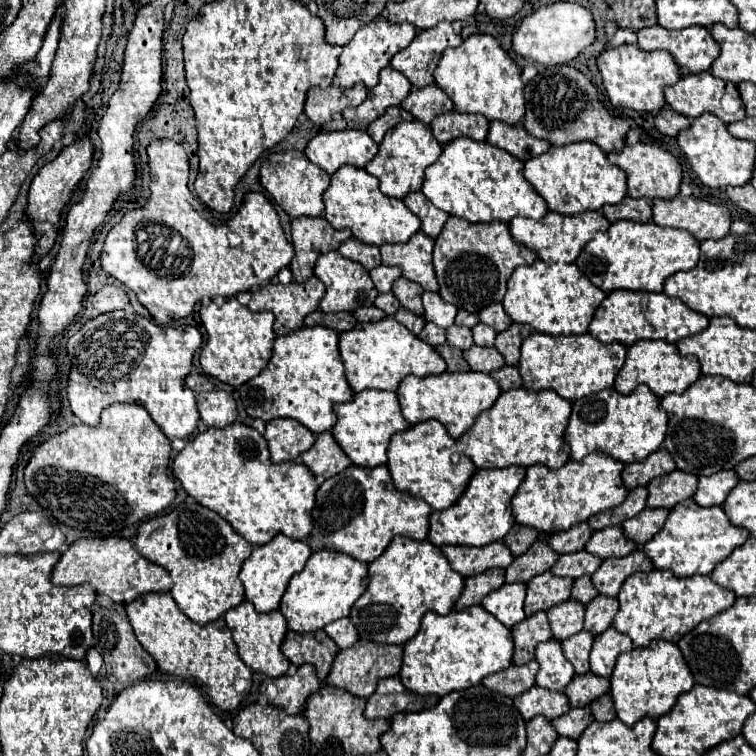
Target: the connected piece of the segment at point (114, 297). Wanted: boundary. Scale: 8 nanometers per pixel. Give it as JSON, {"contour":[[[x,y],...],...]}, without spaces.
{"contour":[[[106,283],[96,295],[92,295],[92,305],[102,313],[124,309],[128,305],[128,295],[122,287]]]}

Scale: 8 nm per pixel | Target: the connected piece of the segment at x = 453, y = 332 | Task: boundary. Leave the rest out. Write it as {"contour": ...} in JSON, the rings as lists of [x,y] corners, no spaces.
{"contour":[[[452,325],[448,331],[448,345],[452,347],[458,347],[462,351],[470,349],[474,345],[474,339],[472,339],[472,331],[468,327],[460,327],[460,325]]]}

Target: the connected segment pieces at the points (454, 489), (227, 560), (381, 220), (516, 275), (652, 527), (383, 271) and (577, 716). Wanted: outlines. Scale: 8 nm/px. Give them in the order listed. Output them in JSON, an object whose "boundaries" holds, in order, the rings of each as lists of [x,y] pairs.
{"boundaries":[[[[422,421],[412,425],[404,433],[396,433],[388,447],[388,469],[394,479],[394,485],[400,491],[408,491],[414,497],[422,497],[434,511],[452,507],[458,497],[468,487],[470,477],[476,471],[476,465],[466,457],[458,455],[456,441],[444,429],[440,421]]],[[[186,501],[174,511],[142,523],[134,547],[152,563],[168,569],[174,581],[170,595],[194,623],[206,625],[216,621],[228,609],[244,601],[244,585],[238,579],[238,573],[252,553],[252,545],[218,513],[196,501]]],[[[344,165],[332,175],[330,187],[324,191],[324,205],[324,217],[328,223],[334,229],[350,229],[362,243],[378,247],[384,243],[406,243],[420,229],[420,219],[404,205],[402,199],[384,195],[378,189],[376,177],[352,165]]],[[[536,259],[532,265],[520,265],[514,269],[508,291],[504,295],[504,309],[516,323],[528,323],[536,331],[546,335],[580,335],[588,331],[594,311],[604,301],[606,293],[592,285],[576,263],[544,263]]],[[[646,507],[642,513],[638,513],[636,517],[622,523],[626,537],[630,541],[634,541],[638,547],[644,547],[644,543],[648,543],[652,539],[652,535],[658,529],[662,529],[668,513],[670,513],[670,509],[664,509],[664,507],[660,507],[660,509]]],[[[380,265],[380,267],[376,267],[376,269],[370,271],[370,277],[372,277],[372,281],[374,281],[374,285],[376,285],[376,289],[380,293],[390,291],[392,289],[392,283],[400,275],[402,275],[402,269],[400,267],[384,267],[384,265]]],[[[588,707],[582,709],[570,709],[568,713],[552,719],[554,729],[562,735],[562,737],[570,737],[570,739],[578,739],[580,733],[584,733],[584,729],[594,721],[592,711]]]]}

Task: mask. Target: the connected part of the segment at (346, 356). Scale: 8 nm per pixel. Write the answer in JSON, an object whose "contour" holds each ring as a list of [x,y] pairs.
{"contour":[[[392,317],[376,323],[358,323],[354,329],[340,333],[340,355],[346,367],[346,379],[356,393],[366,389],[396,391],[400,381],[408,375],[428,377],[446,371],[446,363],[438,351]]]}

